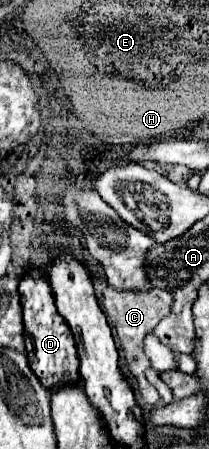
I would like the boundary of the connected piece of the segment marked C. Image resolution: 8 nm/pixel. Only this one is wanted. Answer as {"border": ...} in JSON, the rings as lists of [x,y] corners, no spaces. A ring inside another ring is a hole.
{"border":[[[106,288],[104,296],[102,296],[102,306],[106,310],[106,318],[114,326],[116,336],[120,338],[124,360],[130,368],[132,378],[136,380],[136,392],[146,404],[158,404],[160,396],[158,396],[158,390],[144,378],[144,370],[150,368],[150,360],[144,354],[144,338],[150,332],[154,332],[154,328],[158,326],[158,322],[162,318],[166,318],[170,314],[172,302],[174,302],[172,294],[168,290],[162,290],[162,288],[152,288],[150,292],[138,292],[138,294],[136,292],[116,290],[116,288]]]}

